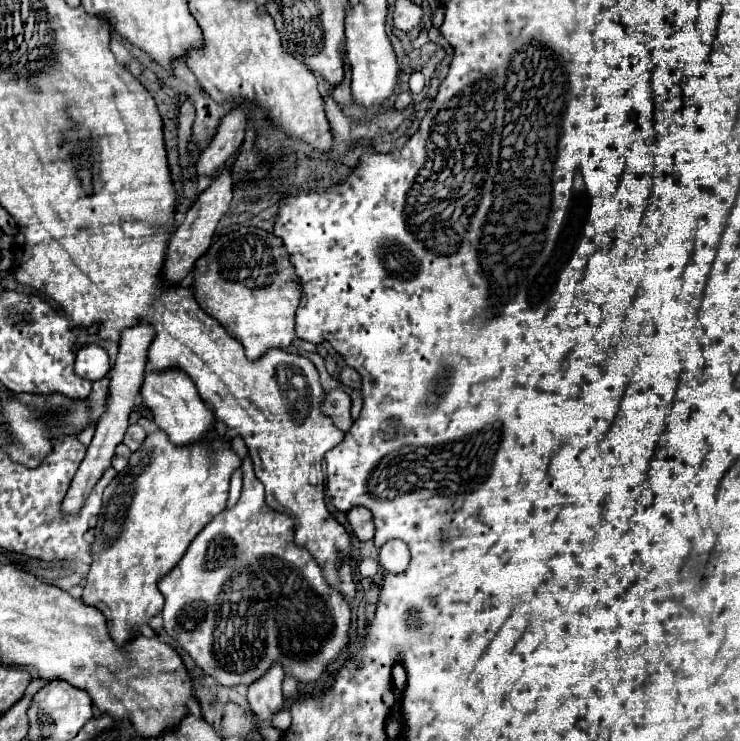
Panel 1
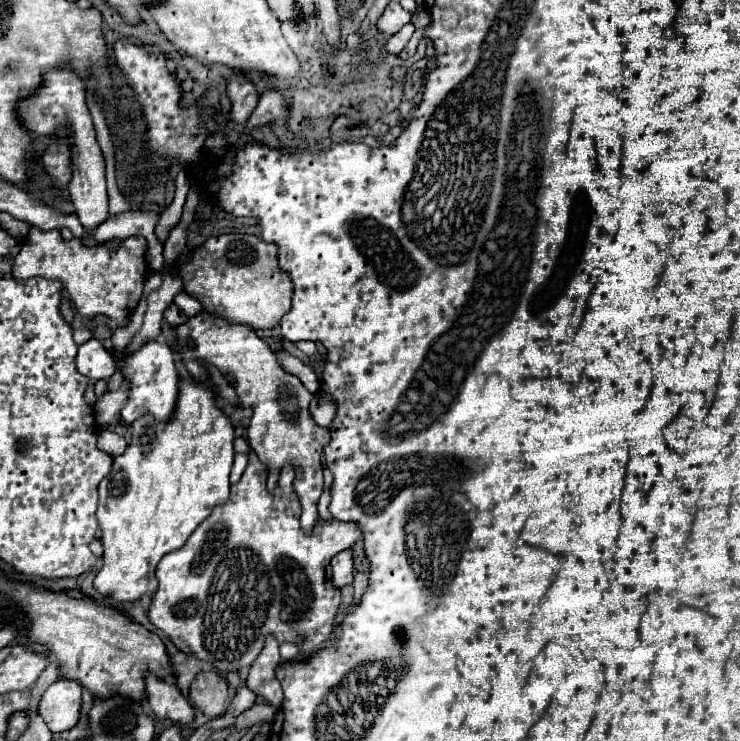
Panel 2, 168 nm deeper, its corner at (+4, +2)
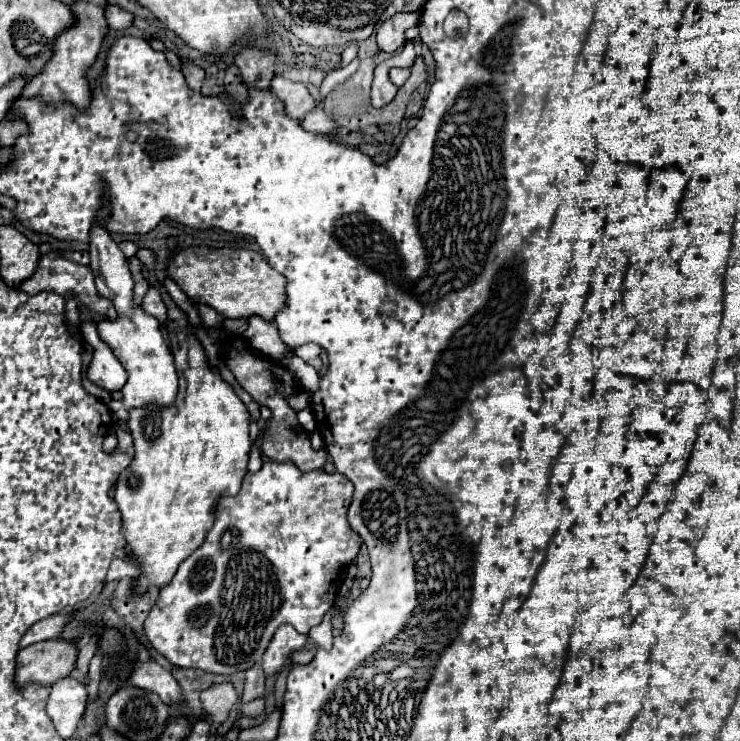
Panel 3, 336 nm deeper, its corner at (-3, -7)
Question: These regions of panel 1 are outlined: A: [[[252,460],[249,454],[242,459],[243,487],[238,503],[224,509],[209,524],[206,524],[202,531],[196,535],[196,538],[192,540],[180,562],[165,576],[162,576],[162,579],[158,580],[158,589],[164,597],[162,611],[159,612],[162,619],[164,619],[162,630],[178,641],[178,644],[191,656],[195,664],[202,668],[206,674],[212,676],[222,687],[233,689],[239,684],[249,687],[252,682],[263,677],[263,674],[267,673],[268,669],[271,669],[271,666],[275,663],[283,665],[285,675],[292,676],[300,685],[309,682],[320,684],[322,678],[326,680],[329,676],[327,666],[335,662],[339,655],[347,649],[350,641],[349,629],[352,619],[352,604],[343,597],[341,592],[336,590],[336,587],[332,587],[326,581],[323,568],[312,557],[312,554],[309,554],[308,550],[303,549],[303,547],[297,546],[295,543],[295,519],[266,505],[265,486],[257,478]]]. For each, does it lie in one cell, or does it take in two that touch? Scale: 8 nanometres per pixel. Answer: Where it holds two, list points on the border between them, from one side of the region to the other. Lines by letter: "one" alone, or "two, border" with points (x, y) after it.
A: one

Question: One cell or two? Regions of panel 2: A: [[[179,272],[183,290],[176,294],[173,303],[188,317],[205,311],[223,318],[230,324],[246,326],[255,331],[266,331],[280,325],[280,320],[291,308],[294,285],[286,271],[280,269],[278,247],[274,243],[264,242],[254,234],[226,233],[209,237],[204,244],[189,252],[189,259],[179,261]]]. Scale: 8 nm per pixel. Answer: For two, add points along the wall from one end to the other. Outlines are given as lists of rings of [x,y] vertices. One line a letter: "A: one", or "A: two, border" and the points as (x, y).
A: two, border (183, 290), (191, 295), (204, 310)

